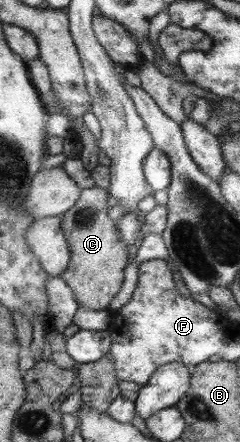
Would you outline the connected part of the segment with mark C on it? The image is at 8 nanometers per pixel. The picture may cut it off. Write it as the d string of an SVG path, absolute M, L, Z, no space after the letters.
M96 185L80 189L78 200L59 217L60 231L68 244L70 262L59 277L72 291L76 303L84 309L107 309L125 277L127 248L120 240L116 224L106 215L108 193Z

